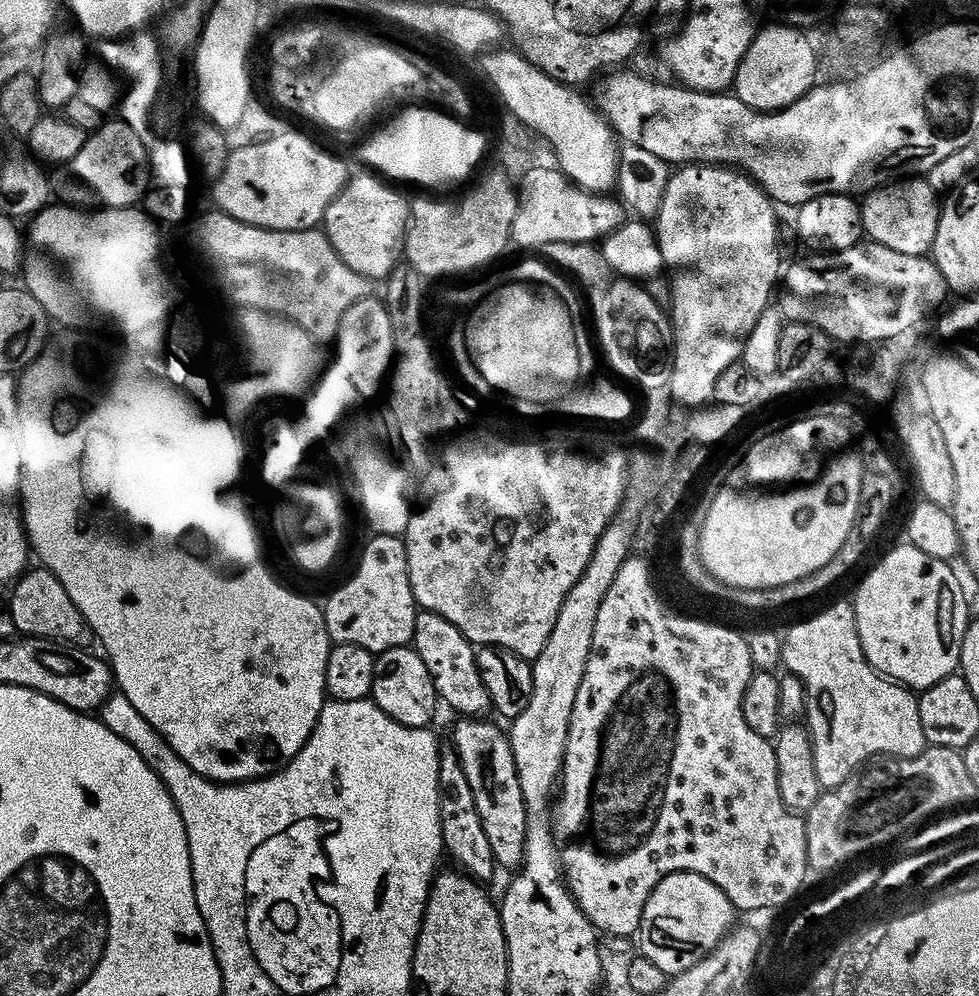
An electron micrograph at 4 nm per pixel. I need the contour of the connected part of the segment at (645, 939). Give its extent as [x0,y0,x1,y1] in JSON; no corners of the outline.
[638,872,734,977]

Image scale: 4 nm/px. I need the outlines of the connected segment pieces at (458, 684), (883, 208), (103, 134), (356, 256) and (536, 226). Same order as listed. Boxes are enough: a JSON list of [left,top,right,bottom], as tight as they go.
[[411,611,493,718],[860,178,941,256],[55,119,150,208],[322,175,410,282],[510,163,626,250]]

